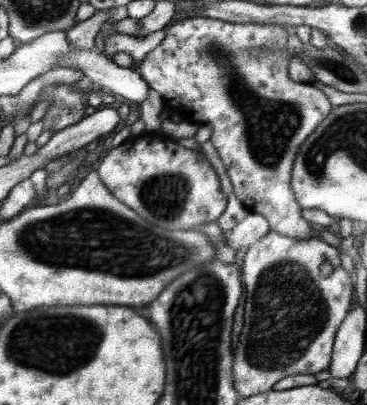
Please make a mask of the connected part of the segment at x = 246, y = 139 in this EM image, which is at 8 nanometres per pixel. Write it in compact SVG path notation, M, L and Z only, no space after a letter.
M185 16L175 19L171 22L170 26L168 25L164 39L141 60L138 72L150 88L154 88L156 92L161 94L166 107L173 112L175 118L184 120L188 123L199 124L200 126L210 126L211 135L207 143L207 150L210 157L214 161L219 161L225 167L225 172L231 181L236 198L242 204L245 204L245 207L250 210L250 212L262 214L262 216L269 221L270 231L278 232L278 234L290 238L310 239L310 237L314 236L312 226L310 226L310 223L301 215L300 204L298 204L291 187L292 164L304 140L310 136L310 133L318 128L324 118L330 114L330 110L334 110L335 106L328 101L326 94L317 87L314 87L312 83L295 82L290 79L288 75L289 60L286 59L286 54L284 52L284 50L286 50L287 38L288 32L286 28L276 23L269 25L231 23L206 17Z

